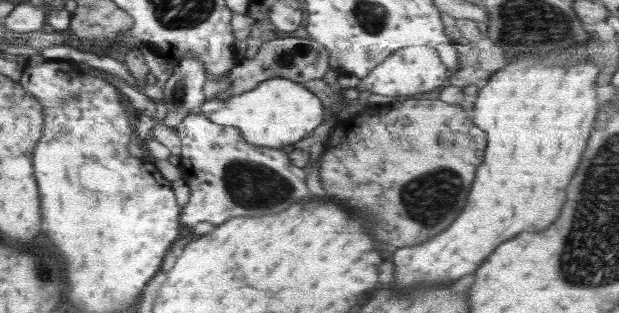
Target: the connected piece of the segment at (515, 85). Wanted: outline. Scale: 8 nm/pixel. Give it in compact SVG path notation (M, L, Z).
M519 54L516 61L507 63L480 85L471 118L487 133L488 145L485 147L486 157L476 171L468 203L446 231L414 247L398 248L393 253L394 285L398 291L451 285L460 277L474 273L504 241L524 231L538 233L540 229L552 225L552 221L558 217L562 205L566 203L566 193L560 191L564 191L566 185L572 181L572 175L576 173L594 123L598 105L596 97L600 97L596 93L596 78L600 69L598 65L590 62L582 62L582 65L572 67L552 67L543 60L542 54Z

